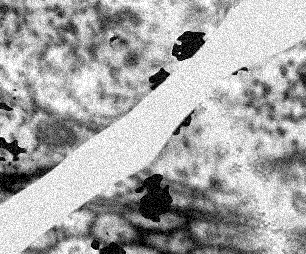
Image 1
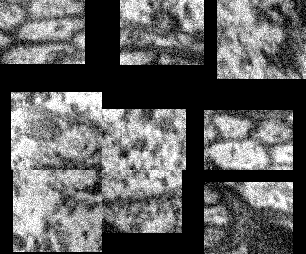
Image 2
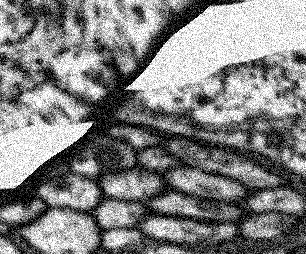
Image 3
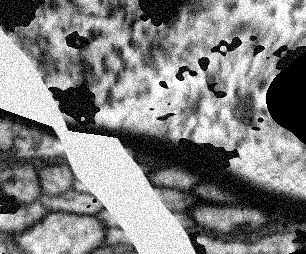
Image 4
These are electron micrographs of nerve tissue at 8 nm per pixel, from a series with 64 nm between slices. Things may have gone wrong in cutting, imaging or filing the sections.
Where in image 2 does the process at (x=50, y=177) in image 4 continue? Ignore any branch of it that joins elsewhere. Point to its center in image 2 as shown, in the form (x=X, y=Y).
(x=233, y=127)

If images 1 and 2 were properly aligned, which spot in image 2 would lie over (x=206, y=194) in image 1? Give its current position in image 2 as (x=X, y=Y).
(x=163, y=35)

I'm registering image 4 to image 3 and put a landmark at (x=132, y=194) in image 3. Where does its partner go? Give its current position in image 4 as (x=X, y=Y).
(x=166, y=183)

